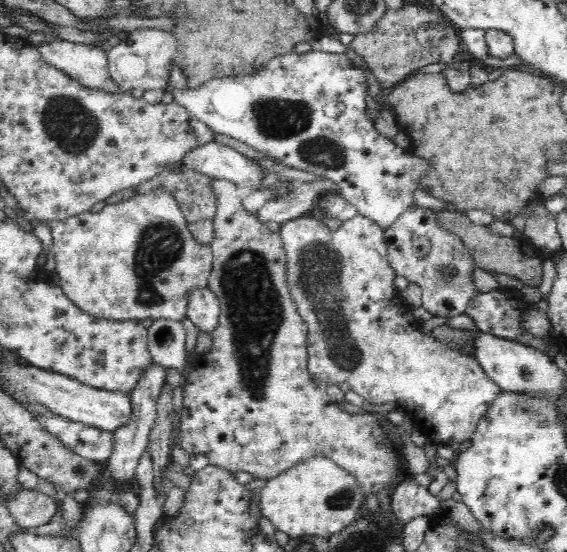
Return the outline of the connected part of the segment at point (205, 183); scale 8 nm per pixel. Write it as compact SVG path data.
M178 162L174 170L162 170L158 176L136 187L136 194L147 194L149 191L164 189L174 196L188 222L214 218L217 201L214 189L214 178L200 171L188 169L183 162Z

